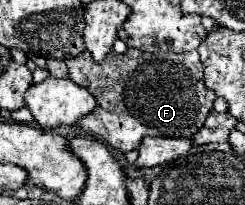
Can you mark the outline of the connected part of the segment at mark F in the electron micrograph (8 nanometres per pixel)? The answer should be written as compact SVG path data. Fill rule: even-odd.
M88 50L78 54L76 58L66 60L68 76L90 90L94 94L98 106L86 114L78 124L82 130L100 136L106 144L120 152L128 152L138 148L144 136L170 136L170 138L192 138L204 124L208 112L212 110L212 102L216 94L204 86L204 72L198 58L198 50L192 52L164 52L164 54L150 54L142 50L130 50L126 54L110 54L104 62L96 64Z

